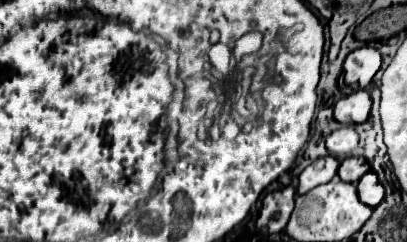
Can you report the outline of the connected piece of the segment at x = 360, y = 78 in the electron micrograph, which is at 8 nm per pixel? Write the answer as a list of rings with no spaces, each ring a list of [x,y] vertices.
[[[360,48],[348,54],[346,62],[344,62],[344,70],[342,70],[342,78],[340,78],[340,90],[342,94],[352,94],[356,90],[366,88],[374,74],[378,72],[382,64],[382,56],[376,48]]]

